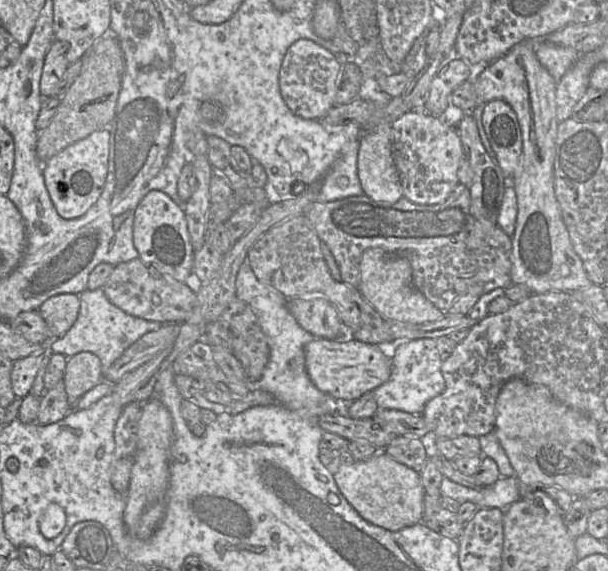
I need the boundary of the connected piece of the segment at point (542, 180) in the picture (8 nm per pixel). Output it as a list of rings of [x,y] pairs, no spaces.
[[[524,40],[515,44],[507,53],[490,63],[473,79],[477,105],[492,100],[507,102],[516,113],[522,134],[522,154],[511,181],[518,204],[515,232],[512,236],[511,283],[524,284],[532,294],[550,291],[575,292],[592,284],[588,279],[580,257],[574,251],[561,208],[554,190],[555,141],[558,120],[556,116],[556,81],[539,62],[535,54],[535,42]]]

